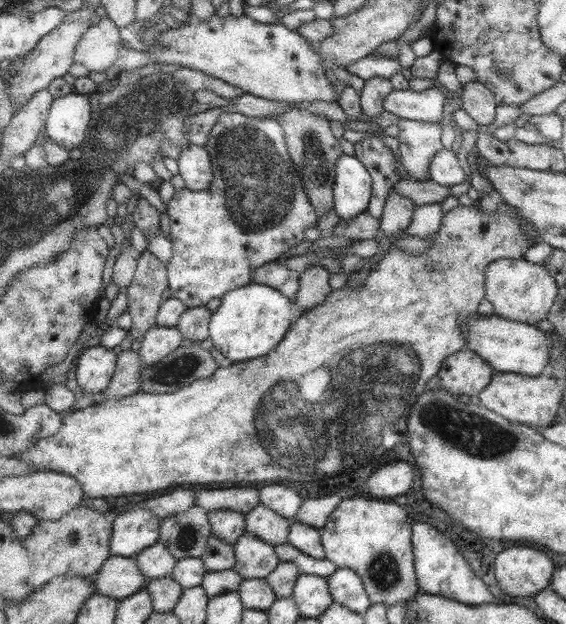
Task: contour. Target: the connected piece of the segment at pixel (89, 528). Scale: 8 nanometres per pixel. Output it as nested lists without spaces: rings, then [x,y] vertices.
[[[78,507],[58,521],[40,520],[34,531],[22,540],[34,566],[27,584],[39,590],[60,575],[96,576],[112,557],[113,532],[114,523],[108,515],[88,507]]]

